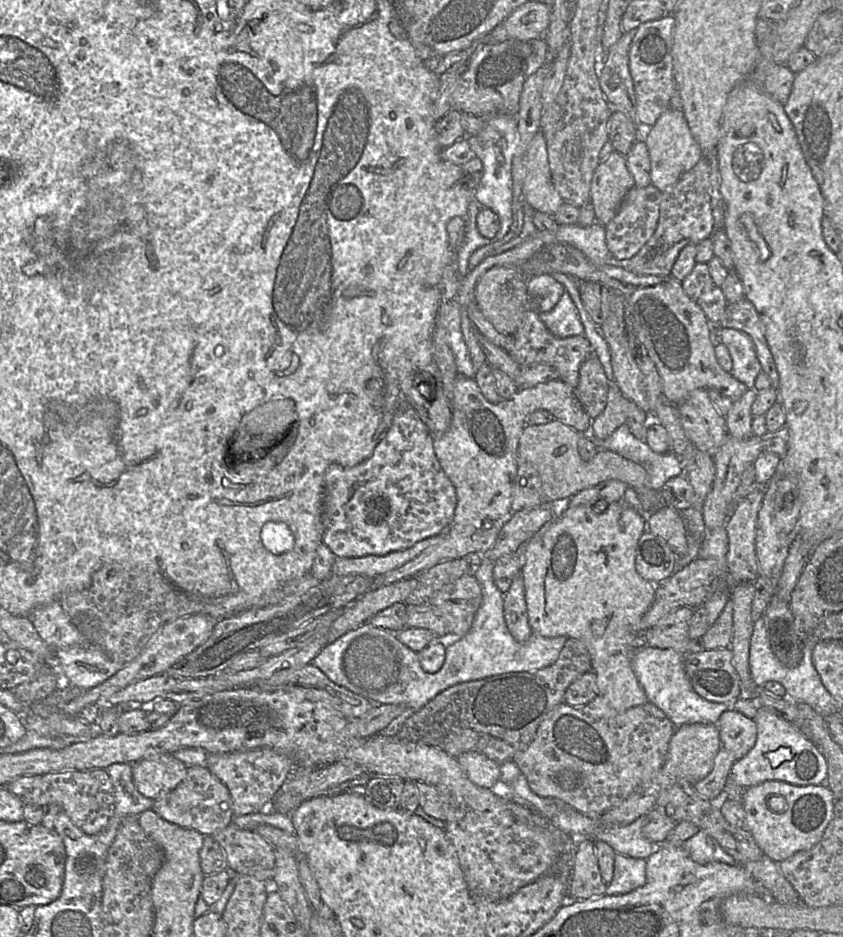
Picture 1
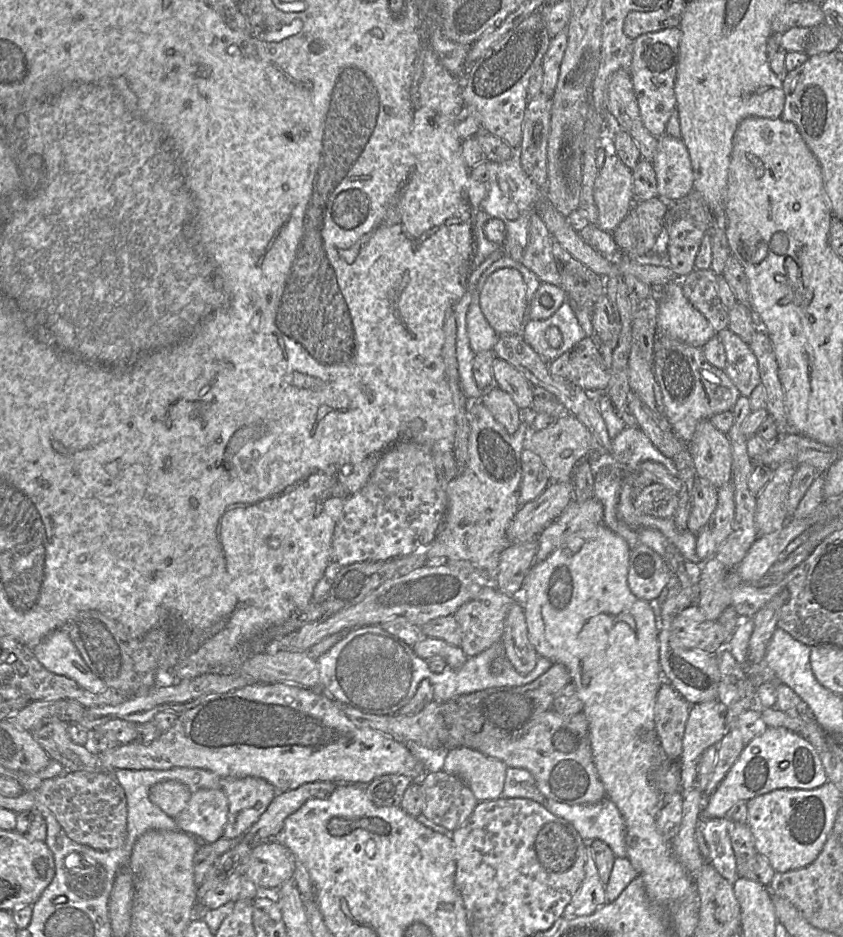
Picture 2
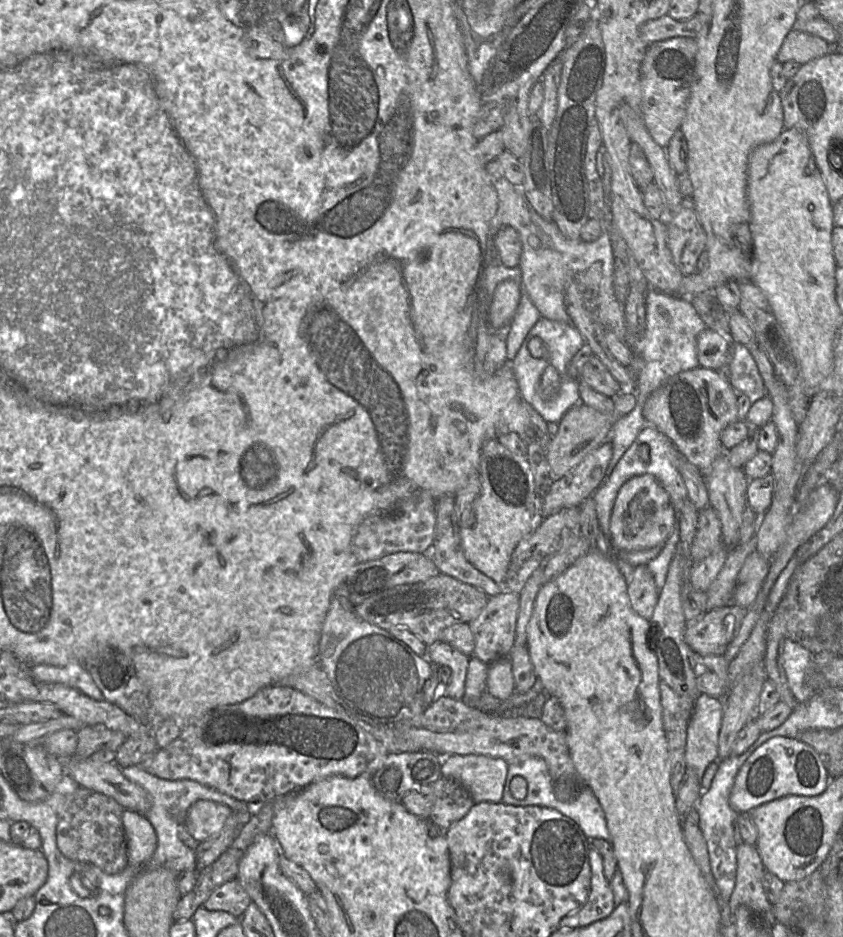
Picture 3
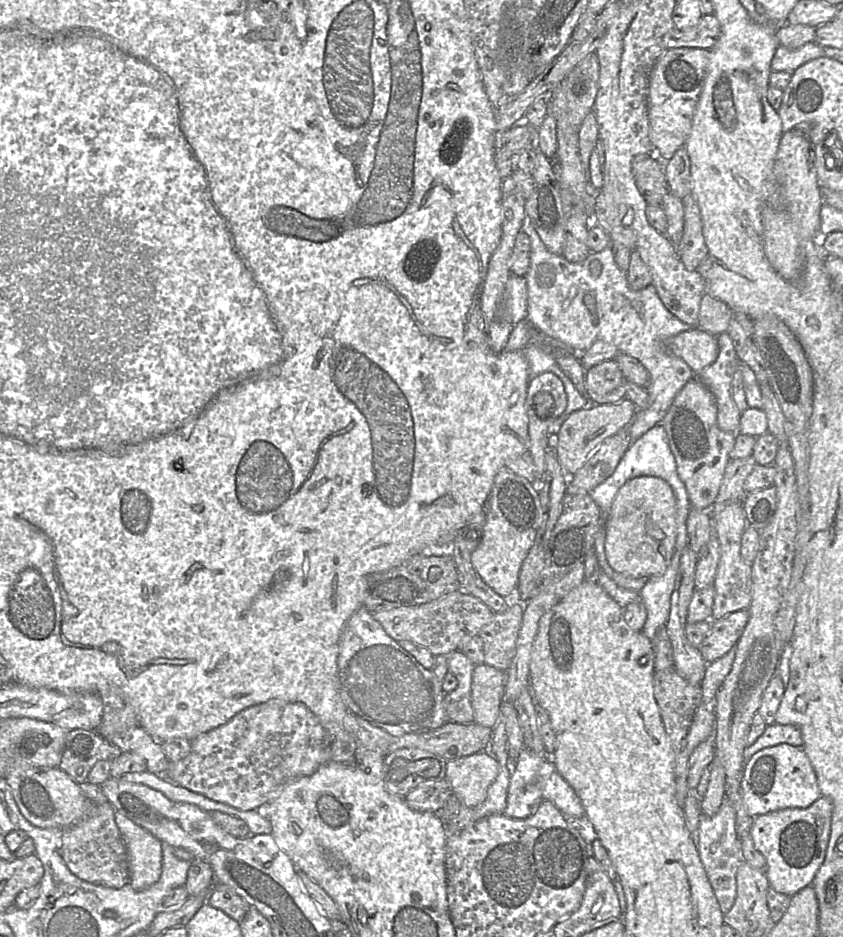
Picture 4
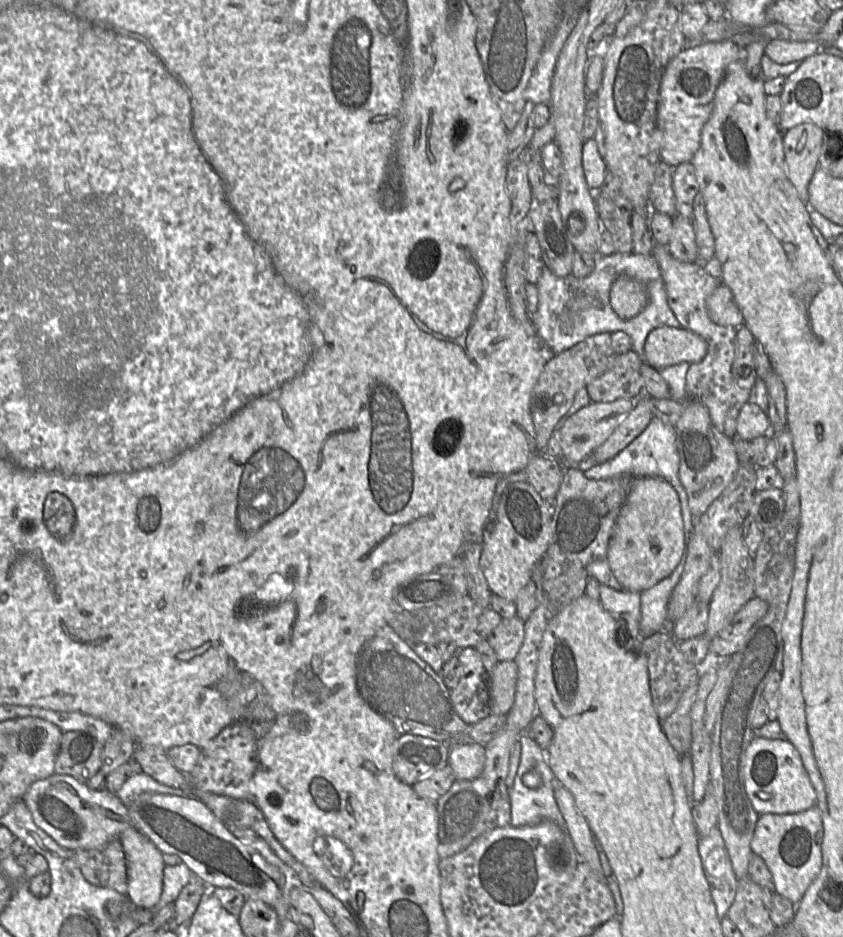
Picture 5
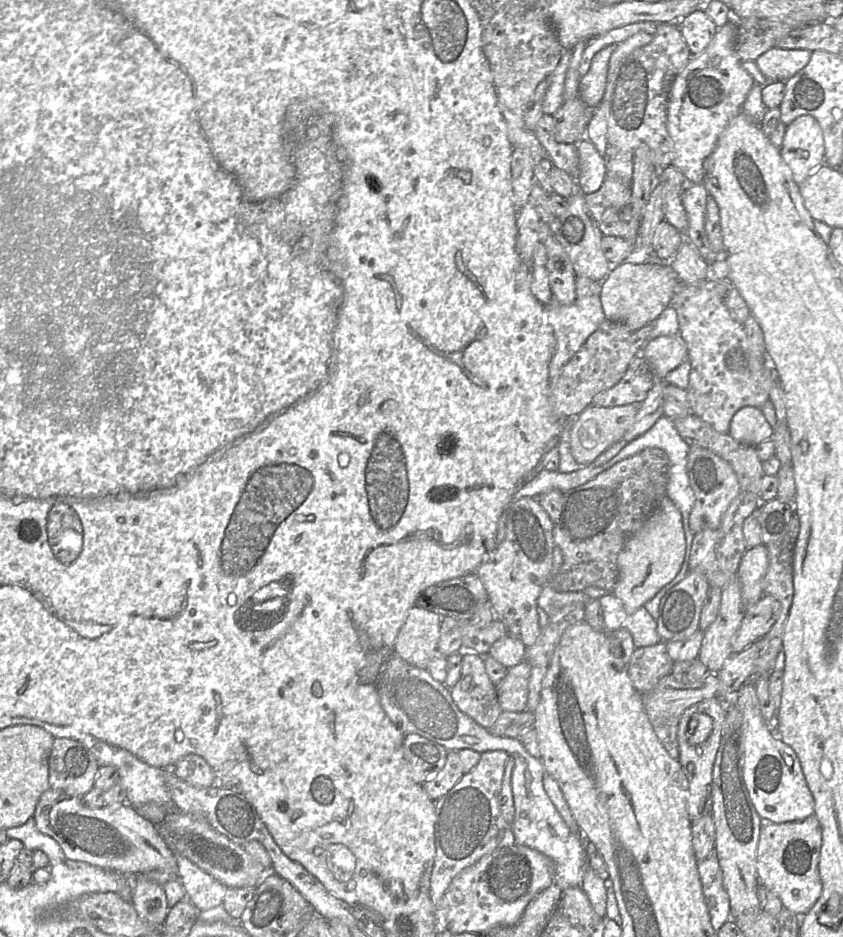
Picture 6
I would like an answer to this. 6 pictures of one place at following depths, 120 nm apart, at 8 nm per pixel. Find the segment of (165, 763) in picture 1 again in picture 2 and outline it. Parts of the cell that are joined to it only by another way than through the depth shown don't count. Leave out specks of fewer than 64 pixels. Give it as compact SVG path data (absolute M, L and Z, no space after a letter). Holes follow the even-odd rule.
M172 780L157 783L149 790L151 802L172 819L185 808L190 795L185 785Z

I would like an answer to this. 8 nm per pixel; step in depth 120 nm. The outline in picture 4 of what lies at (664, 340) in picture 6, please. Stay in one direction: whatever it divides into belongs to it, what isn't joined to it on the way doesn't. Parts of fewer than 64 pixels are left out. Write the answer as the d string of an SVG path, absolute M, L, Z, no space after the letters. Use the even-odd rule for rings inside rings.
M700 327L670 337L664 345L666 350L684 360L695 375L714 363L719 353L717 336Z

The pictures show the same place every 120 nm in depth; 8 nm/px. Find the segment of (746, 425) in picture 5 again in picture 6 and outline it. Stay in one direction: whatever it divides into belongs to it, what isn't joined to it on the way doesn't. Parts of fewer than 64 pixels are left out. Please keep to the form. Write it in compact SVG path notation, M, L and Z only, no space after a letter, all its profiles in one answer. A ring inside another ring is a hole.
M745 406L733 416L728 434L736 441L755 447L771 439L773 428L765 419L762 410L754 406Z

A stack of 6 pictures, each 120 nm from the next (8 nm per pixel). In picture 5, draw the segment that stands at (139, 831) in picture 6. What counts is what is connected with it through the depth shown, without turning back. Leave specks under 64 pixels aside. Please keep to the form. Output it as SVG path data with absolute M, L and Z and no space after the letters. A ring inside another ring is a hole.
M53 774L35 781L22 800L29 809L38 828L48 834L61 847L76 850L102 849L110 841L133 826L122 801L107 790L93 791L68 775Z

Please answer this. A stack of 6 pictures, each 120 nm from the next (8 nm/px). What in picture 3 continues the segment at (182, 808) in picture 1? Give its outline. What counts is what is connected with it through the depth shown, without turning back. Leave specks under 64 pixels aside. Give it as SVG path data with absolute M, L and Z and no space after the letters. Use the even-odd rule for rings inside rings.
M198 800L187 812L185 828L195 840L201 843L219 833L233 813L224 804L210 800Z

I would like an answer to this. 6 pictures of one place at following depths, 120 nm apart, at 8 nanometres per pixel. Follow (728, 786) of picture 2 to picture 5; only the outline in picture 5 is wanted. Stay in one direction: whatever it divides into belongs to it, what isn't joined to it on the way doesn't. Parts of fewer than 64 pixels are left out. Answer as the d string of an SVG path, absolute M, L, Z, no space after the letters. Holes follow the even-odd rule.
M755 736L745 755L744 784L746 793L759 816L796 814L817 804L817 795L796 748L788 740Z

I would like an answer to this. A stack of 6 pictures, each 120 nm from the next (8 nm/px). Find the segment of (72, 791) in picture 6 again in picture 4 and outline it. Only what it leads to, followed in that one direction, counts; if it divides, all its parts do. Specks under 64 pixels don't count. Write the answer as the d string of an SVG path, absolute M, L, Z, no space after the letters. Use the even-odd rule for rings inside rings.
M75 729L68 731L59 768L75 782L86 781L93 766L100 760L111 760L117 748L96 731Z

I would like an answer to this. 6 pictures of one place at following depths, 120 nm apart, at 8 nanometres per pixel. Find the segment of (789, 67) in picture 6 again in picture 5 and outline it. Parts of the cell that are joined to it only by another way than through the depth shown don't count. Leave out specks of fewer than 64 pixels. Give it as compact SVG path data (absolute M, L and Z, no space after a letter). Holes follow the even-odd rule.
M771 40L765 44L764 54L780 65L803 61L821 49L819 41Z

